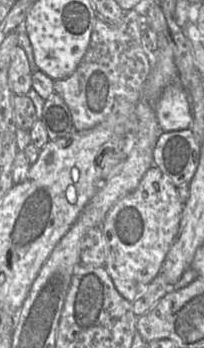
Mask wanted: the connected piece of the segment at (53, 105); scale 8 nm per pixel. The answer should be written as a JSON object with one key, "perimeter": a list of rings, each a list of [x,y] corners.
{"perimeter":[[[56,92],[45,100],[41,120],[49,140],[68,136],[75,131],[69,107]]]}

